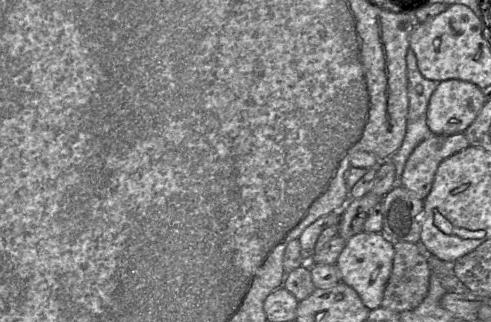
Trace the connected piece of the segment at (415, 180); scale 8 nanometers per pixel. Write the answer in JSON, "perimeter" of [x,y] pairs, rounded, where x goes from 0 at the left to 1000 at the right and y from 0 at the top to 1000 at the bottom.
{"perimeter":[[[945,413],[882,416],[843,460],[809,571],[864,621],[876,599],[894,509],[953,453],[957,444]]]}

